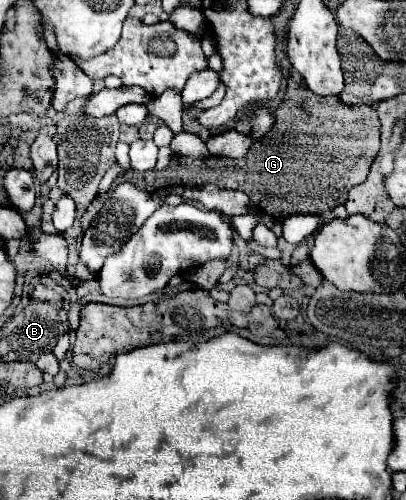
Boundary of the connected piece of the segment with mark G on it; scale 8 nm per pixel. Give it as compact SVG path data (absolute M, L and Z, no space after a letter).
M287 79L287 91L283 97L283 103L273 113L275 123L265 137L259 137L253 141L249 153L245 159L223 159L223 157L209 157L209 159L191 159L183 155L173 155L171 163L163 171L151 171L151 173L121 173L115 179L117 183L129 181L137 185L141 191L155 193L157 189L167 189L173 185L181 187L201 187L201 185L217 185L221 189L239 189L251 197L251 201L273 219L285 219L289 215L323 215L325 207L343 205L347 201L347 191L359 183L363 183L369 175L369 169L379 153L379 117L371 105L359 105L359 107L347 107L339 101L339 97L319 97L313 95L305 85L295 83L293 79Z

